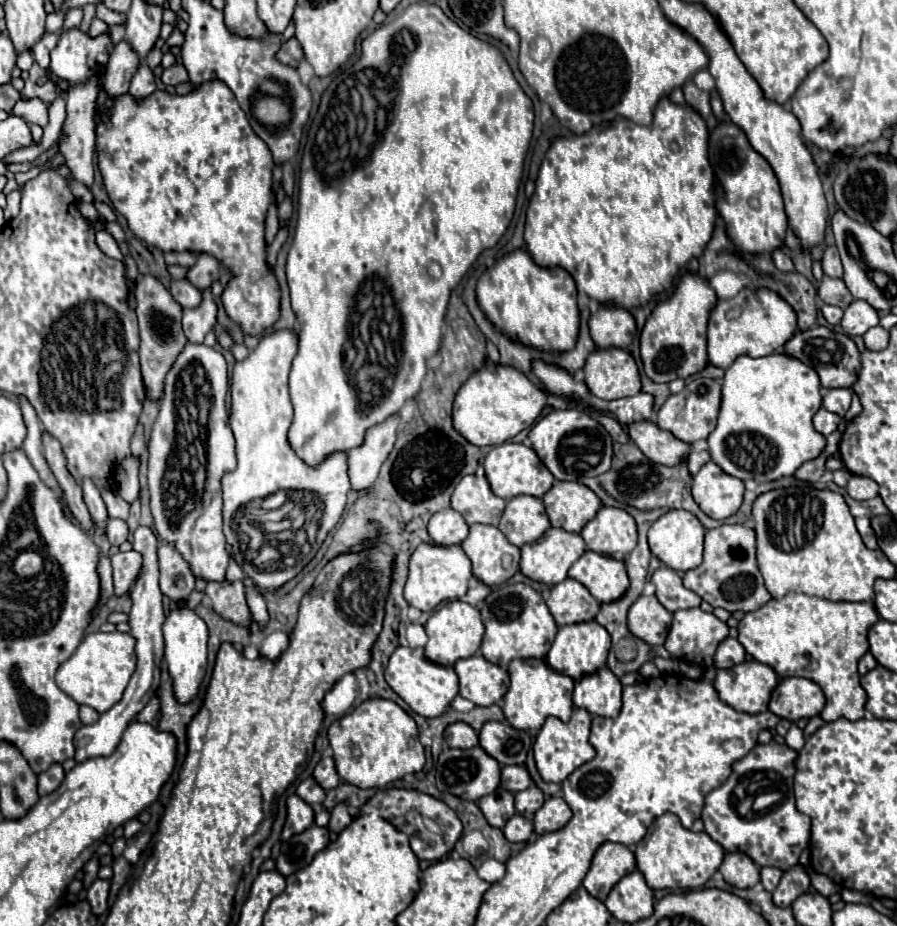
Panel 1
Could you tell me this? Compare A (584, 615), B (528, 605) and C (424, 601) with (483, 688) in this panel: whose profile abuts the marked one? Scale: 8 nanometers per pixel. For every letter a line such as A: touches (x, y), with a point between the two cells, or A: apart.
A: apart
B: touches (492, 661)
C: apart

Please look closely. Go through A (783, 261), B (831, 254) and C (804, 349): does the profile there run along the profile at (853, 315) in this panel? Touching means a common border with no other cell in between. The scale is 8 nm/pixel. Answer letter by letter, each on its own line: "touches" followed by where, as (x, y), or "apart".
A: apart
B: apart
C: touches (846, 333)

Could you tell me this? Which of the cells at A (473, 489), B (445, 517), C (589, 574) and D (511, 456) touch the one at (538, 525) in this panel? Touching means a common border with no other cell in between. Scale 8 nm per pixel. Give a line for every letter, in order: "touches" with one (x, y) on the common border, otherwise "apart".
A: touches (502, 513)
B: apart
C: apart
D: touches (524, 494)

